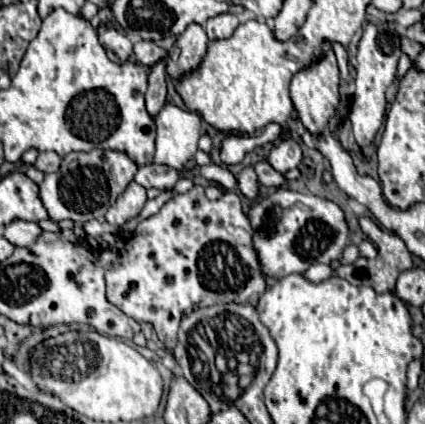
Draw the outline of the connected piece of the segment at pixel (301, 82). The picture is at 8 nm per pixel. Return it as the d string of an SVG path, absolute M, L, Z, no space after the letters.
M325 41L323 45L325 49L325 57L317 63L313 63L309 69L297 73L291 81L291 101L295 105L295 109L299 111L299 119L305 125L305 129L311 135L321 135L329 123L329 119L335 115L337 105L339 105L339 69L337 69L337 61L333 55L331 45Z

